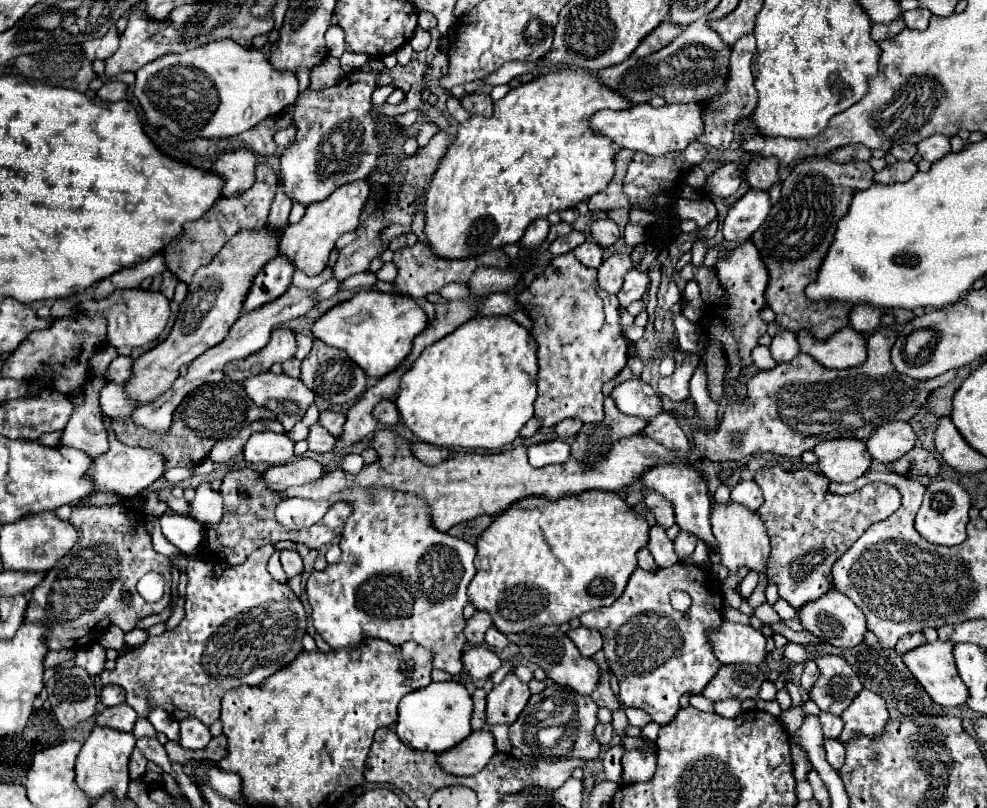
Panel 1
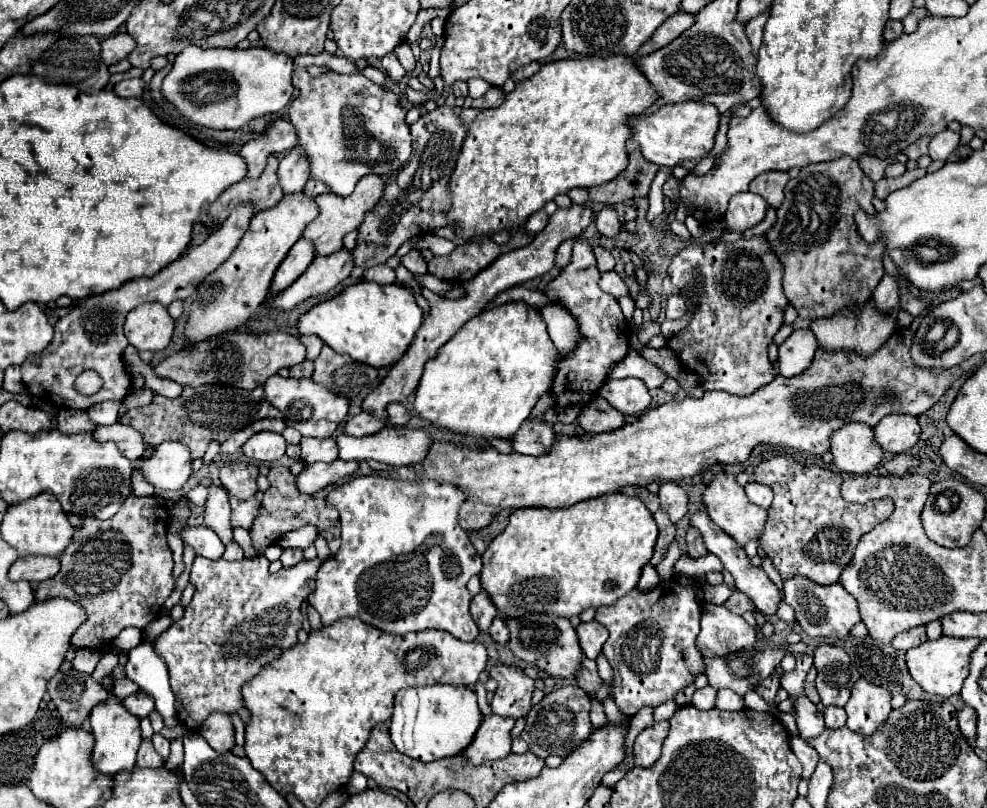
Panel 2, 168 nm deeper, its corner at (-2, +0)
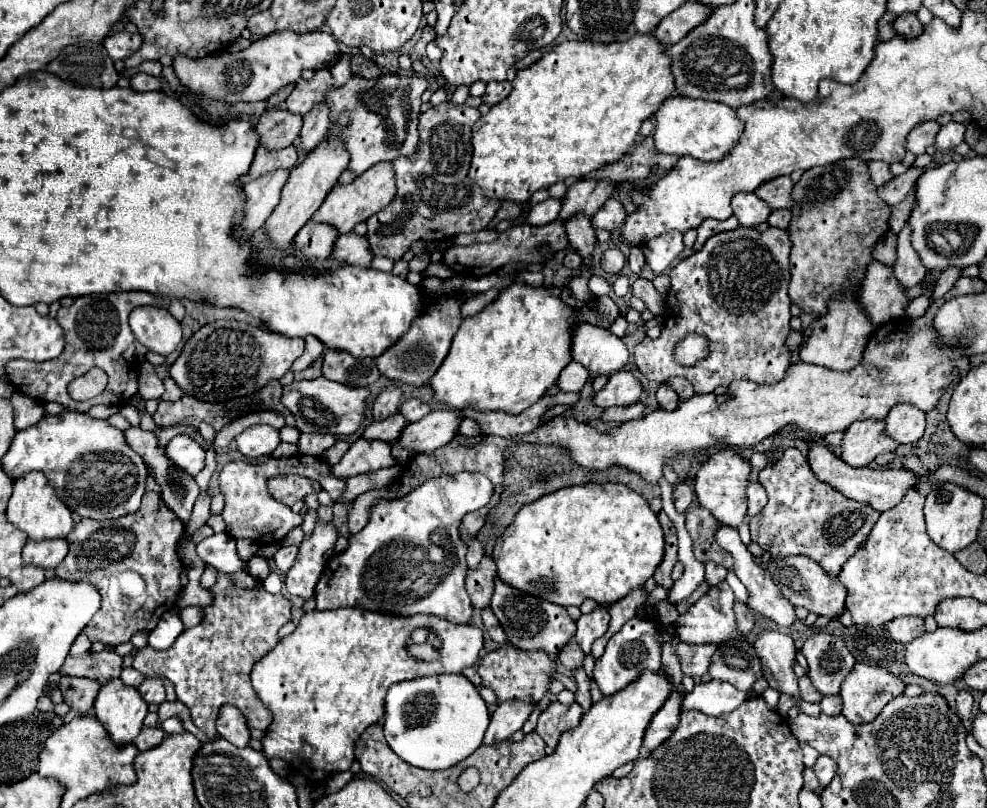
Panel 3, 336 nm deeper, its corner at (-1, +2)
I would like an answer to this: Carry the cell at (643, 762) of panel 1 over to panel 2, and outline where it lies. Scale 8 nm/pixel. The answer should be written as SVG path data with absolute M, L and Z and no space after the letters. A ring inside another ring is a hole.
M668 722L652 724L642 730L634 742L634 766L650 768L662 754L662 742L668 732Z

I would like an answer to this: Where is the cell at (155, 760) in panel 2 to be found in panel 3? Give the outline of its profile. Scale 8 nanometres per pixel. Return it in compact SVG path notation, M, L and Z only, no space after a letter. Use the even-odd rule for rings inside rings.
M161 726L143 728L141 734L139 734L139 738L135 738L135 746L143 752L143 750L149 750L149 748L157 746L163 738L165 738L165 730Z

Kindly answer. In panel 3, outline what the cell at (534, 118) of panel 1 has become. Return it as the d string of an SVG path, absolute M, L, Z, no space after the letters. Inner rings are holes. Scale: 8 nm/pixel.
M637 34L625 42L599 44L591 40L567 40L555 44L535 64L517 72L511 94L495 104L473 126L473 160L469 176L493 200L527 202L539 188L549 188L569 176L585 178L589 172L607 166L627 154L643 120L651 118L665 98L675 92L671 56L653 34Z

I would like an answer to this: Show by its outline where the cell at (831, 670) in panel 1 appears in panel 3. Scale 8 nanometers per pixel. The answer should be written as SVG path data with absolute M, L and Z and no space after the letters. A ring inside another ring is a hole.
M811 634L803 644L809 662L809 678L821 694L839 694L843 678L853 670L855 658L845 642L833 634Z

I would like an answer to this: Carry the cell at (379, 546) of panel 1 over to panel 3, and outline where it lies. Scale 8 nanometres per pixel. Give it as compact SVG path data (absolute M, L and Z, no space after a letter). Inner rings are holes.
M459 472L427 480L411 494L399 500L381 500L371 508L369 524L351 536L349 548L334 555L327 563L327 572L321 576L315 588L317 610L335 610L343 606L361 606L373 612L411 616L411 614L435 614L455 624L467 624L473 614L469 594L465 590L467 546L457 534L457 526L467 512L479 510L489 504L493 486L485 474Z

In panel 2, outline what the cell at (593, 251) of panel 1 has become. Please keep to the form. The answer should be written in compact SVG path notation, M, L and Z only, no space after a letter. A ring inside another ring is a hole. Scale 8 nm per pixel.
M594 246L592 252L594 252L594 256L596 256L596 262L598 262L598 270L600 270L600 272L608 272L608 270L614 268L614 264L616 264L616 262L614 262L614 256L612 256L606 248Z

